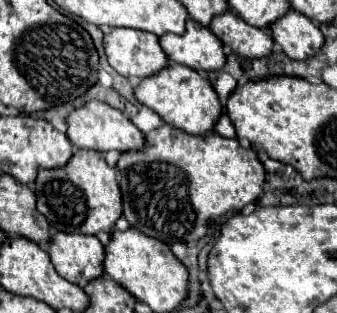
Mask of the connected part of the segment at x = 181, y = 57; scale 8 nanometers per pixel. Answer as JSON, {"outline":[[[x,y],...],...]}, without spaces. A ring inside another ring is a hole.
{"outline":[[[188,20],[186,32],[182,36],[168,34],[160,36],[160,44],[168,54],[170,62],[188,66],[192,70],[222,70],[226,64],[226,54],[220,38],[196,20]]]}

